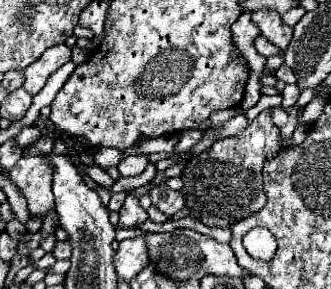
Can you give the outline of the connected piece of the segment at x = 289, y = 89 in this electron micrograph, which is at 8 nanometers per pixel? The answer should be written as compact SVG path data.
M296 83L291 85L286 85L284 90L281 92L283 98L285 99L285 109L287 107L292 107L295 105L299 97L300 91L301 90L299 89Z

